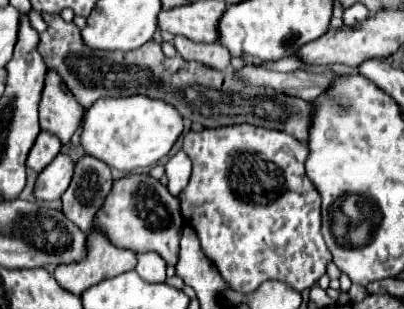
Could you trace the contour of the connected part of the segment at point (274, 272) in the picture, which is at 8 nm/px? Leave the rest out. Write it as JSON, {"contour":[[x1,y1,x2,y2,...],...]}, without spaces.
{"contour":[[232,125,226,129,204,129,202,133,190,131,184,137,182,149,192,159,192,177,190,177,190,183,182,191,182,197,180,197,182,215,184,215,186,223,196,231,204,255,218,267,222,279,232,289,236,289,240,293,254,293,266,281,282,281,296,291,304,291,304,289,310,289,326,273,326,265,332,257,330,257,330,251,326,249,326,243,324,243,322,233,320,233,320,197,318,197,318,191,314,189,314,185,310,185,310,179,304,175,304,161,308,157,308,145,306,143,290,137,288,133,276,131,276,129,262,129,256,125]]}

